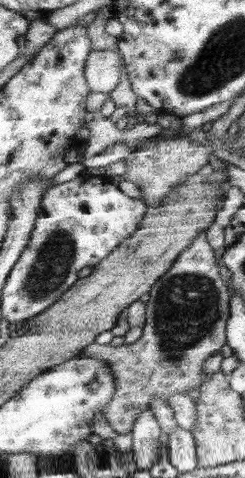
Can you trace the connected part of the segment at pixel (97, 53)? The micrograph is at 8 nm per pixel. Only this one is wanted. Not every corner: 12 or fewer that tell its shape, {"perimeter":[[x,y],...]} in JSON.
{"perimeter":[[119,48],[94,50],[86,77],[94,93],[113,95],[122,81]]}

